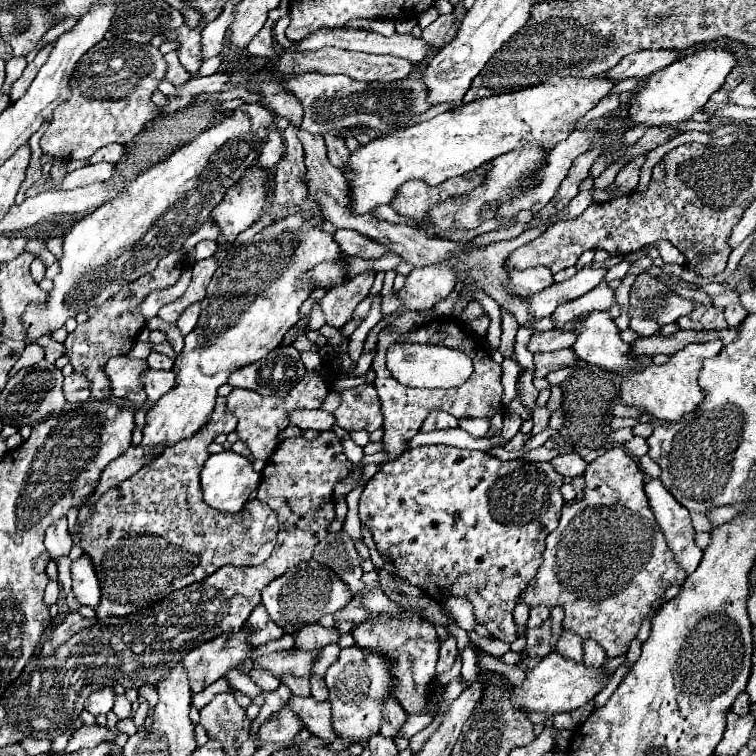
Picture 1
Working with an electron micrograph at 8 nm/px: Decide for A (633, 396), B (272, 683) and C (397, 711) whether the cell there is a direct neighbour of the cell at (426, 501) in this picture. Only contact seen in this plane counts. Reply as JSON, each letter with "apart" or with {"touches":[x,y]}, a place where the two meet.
{"A":"apart","B":"apart","C":"apart"}

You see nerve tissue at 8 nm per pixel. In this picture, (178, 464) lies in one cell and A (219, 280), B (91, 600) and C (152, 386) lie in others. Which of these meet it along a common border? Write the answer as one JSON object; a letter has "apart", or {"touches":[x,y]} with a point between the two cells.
{"A":{"touches":[197,430]},"B":{"touches":[97,577]},"C":"apart"}

